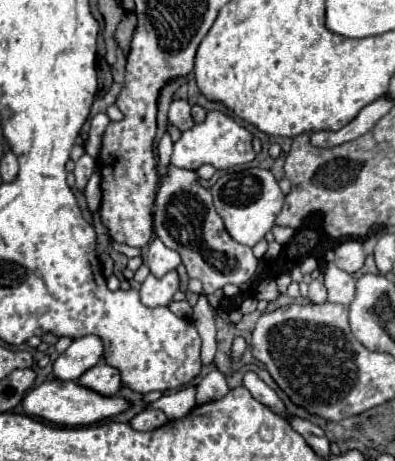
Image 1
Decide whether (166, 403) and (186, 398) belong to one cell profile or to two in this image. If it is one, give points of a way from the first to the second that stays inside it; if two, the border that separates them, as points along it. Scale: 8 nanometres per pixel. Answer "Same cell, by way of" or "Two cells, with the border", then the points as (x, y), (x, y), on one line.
Same cell, by way of (176, 401)

